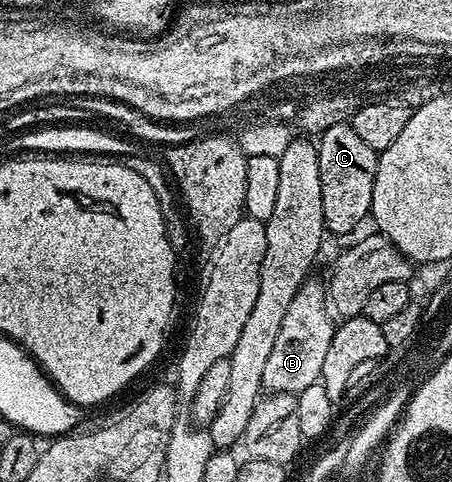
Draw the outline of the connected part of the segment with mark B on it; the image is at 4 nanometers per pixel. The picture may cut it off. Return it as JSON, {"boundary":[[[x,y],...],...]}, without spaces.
{"boundary":[[[315,277],[308,278],[289,304],[285,321],[281,321],[281,329],[277,333],[277,341],[269,352],[269,361],[265,361],[263,391],[271,395],[298,396],[299,392],[309,389],[309,385],[320,382],[321,365],[329,349],[329,341],[333,341],[336,326],[329,310],[326,286],[322,282],[319,284]]]}

